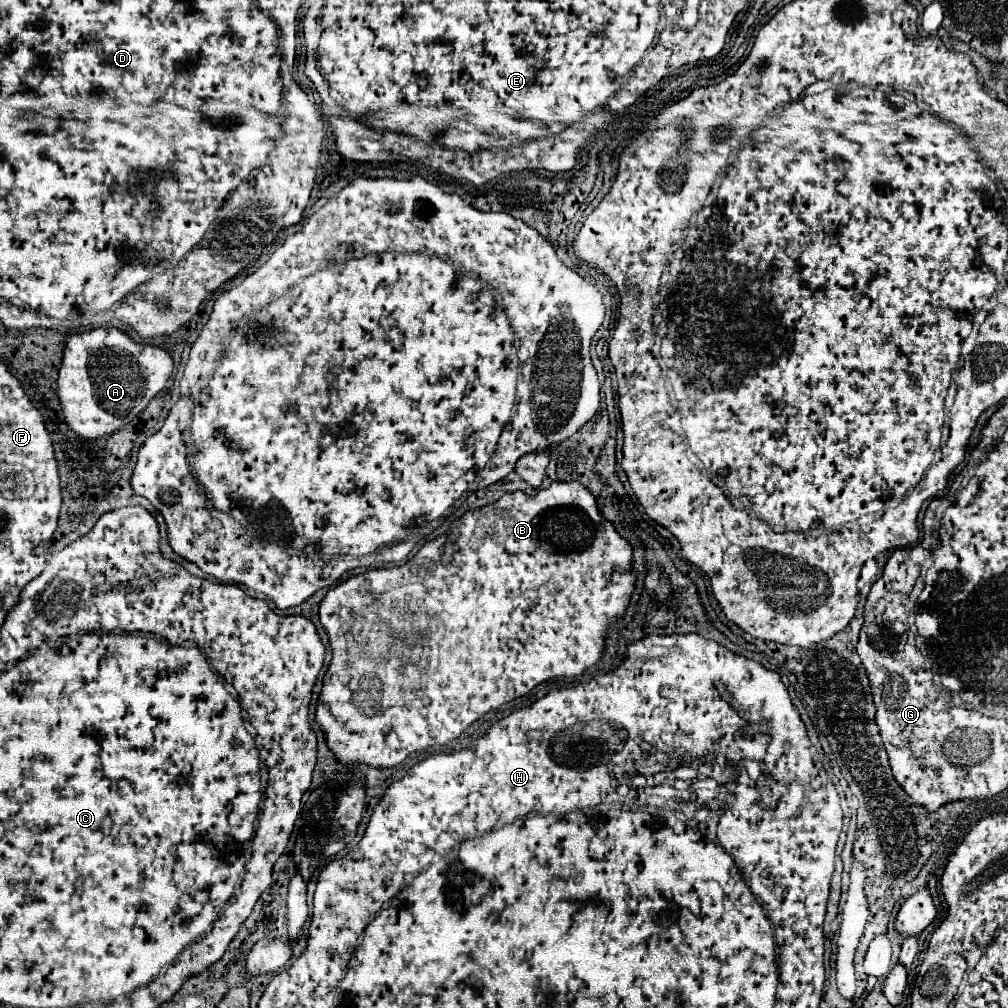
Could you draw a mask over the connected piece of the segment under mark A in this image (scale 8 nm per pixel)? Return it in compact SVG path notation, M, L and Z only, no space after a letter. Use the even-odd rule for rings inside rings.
M93 328L69 336L59 368L59 398L69 428L83 438L101 438L133 420L173 376L175 362L161 346L133 340L121 328Z

